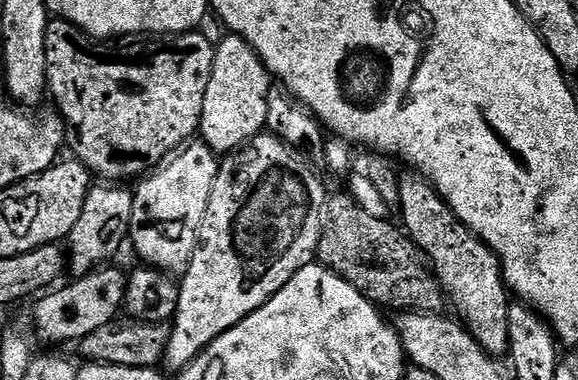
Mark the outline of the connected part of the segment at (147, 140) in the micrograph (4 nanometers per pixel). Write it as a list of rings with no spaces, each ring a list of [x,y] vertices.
[[[59,18],[49,19],[48,25],[46,26],[46,74],[48,75],[48,92],[50,96],[56,99],[54,104],[55,111],[59,112],[60,117],[64,120],[64,127],[66,129],[66,144],[70,149],[72,147],[71,155],[75,159],[79,160],[80,163],[85,164],[92,173],[93,177],[99,178],[104,182],[128,182],[131,176],[135,178],[143,177],[145,174],[151,173],[157,166],[163,165],[165,161],[169,159],[177,150],[183,149],[186,142],[191,141],[193,137],[200,131],[200,119],[202,118],[202,102],[206,102],[206,86],[210,86],[210,70],[214,70],[214,54],[216,53],[216,45],[211,44],[207,38],[204,37],[198,30],[191,32],[177,32],[174,36],[148,36],[147,38],[108,38],[100,39],[93,38],[84,32],[78,26],[74,26],[69,20],[61,20]]]

